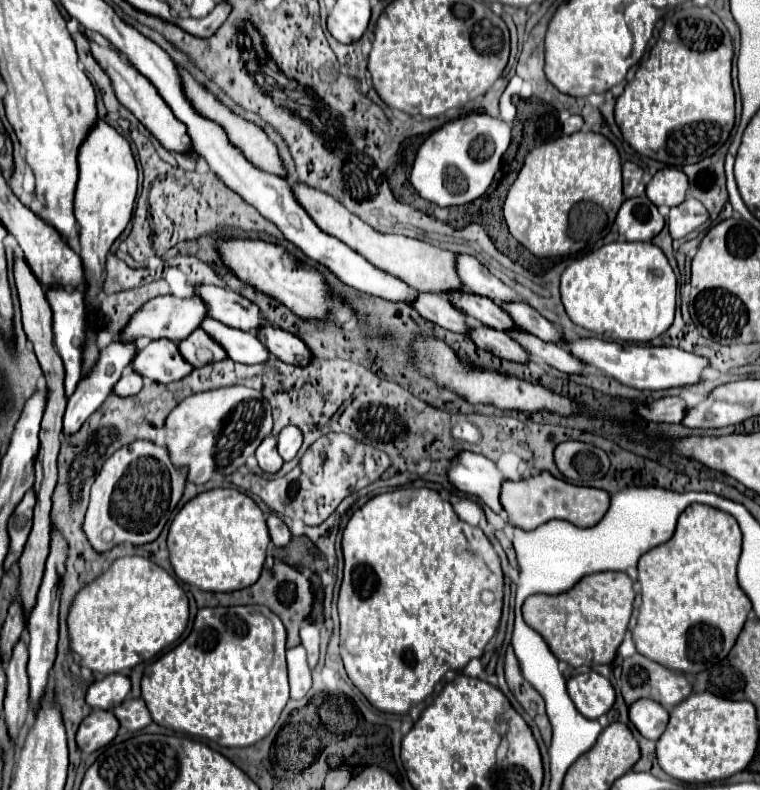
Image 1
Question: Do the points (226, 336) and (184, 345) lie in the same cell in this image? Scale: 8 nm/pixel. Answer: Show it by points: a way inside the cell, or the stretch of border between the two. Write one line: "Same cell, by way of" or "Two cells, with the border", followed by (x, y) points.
Two cells, with the border (201, 328), (211, 338), (214, 338), (215, 342), (218, 342), (219, 346), (223, 347), (223, 350), (226, 350), (227, 358)

